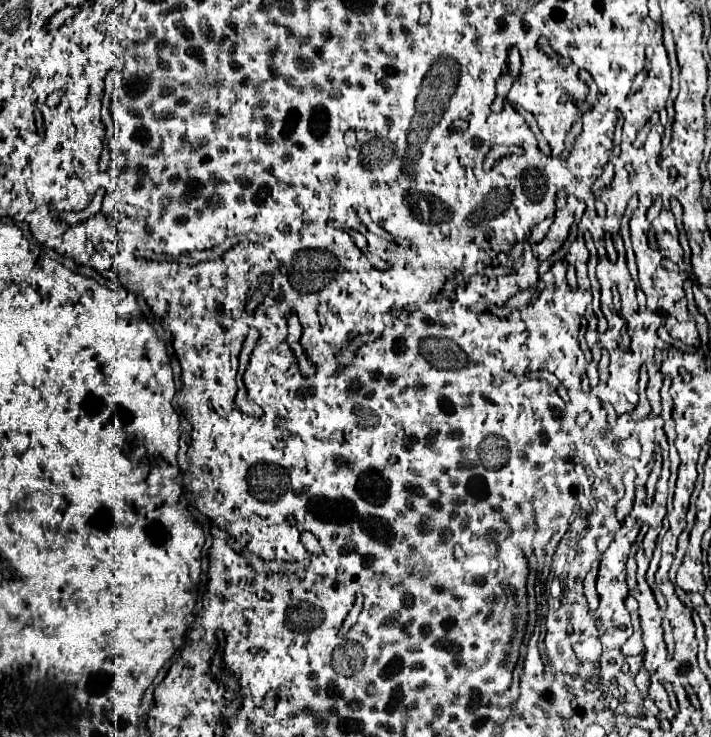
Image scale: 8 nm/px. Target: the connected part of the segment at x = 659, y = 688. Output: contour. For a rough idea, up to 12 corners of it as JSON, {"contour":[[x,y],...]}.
{"contour":[[658,669],[647,690],[647,697],[659,708],[659,717],[670,721],[676,713],[670,705]]}

